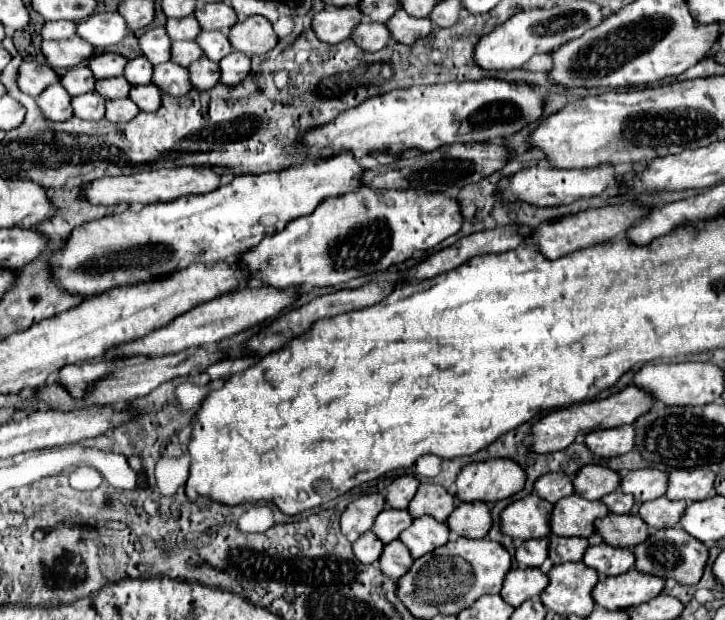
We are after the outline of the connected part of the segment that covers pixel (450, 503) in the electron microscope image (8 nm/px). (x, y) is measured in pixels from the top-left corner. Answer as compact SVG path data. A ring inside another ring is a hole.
M420 484L414 500L408 506L408 512L418 518L424 514L434 516L436 520L446 522L448 516L456 508L456 496L450 494L444 486L440 484Z

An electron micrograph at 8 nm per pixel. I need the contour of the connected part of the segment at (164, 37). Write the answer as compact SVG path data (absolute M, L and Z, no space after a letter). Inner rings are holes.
M154 28L154 30L148 30L148 32L140 38L142 54L144 54L152 64L168 62L168 60L172 58L170 46L172 46L172 40L170 40L166 28Z

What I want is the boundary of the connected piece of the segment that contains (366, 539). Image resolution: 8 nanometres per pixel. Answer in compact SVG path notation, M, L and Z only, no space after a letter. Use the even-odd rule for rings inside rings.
M366 532L352 544L352 548L354 548L354 554L358 556L358 560L362 560L364 564L374 564L380 560L384 544L382 544L382 540L378 540L378 536L374 532Z

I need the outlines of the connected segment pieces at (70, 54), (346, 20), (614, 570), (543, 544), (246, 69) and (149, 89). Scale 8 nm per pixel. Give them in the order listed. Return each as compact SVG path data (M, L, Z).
M74 36L70 40L44 40L42 52L52 68L74 68L88 62L96 50L80 36Z
M358 6L350 8L330 8L314 14L312 28L322 42L338 44L350 38L350 32L360 24L362 10Z
M600 542L596 546L590 546L582 560L586 566L598 570L600 576L618 576L634 568L636 556L632 550L626 548L614 548L606 542Z
M530 538L518 544L516 548L516 560L518 566L542 566L542 562L548 558L548 546L550 546L550 538Z
M232 52L230 56L226 56L220 62L220 70L222 70L220 82L226 86L236 86L250 74L252 60L250 60L250 56L246 56L242 52Z
M154 84L148 86L134 86L134 92L130 92L130 98L144 110L154 112L162 106L162 90L158 90Z

